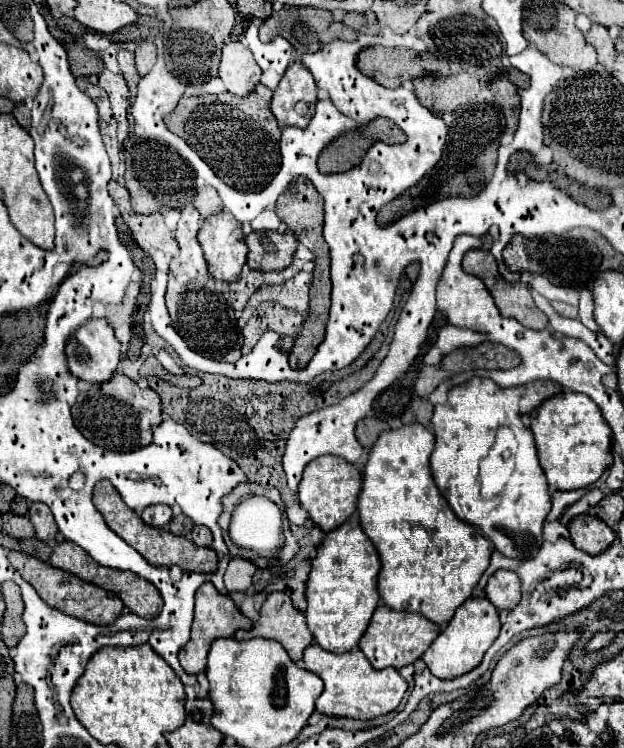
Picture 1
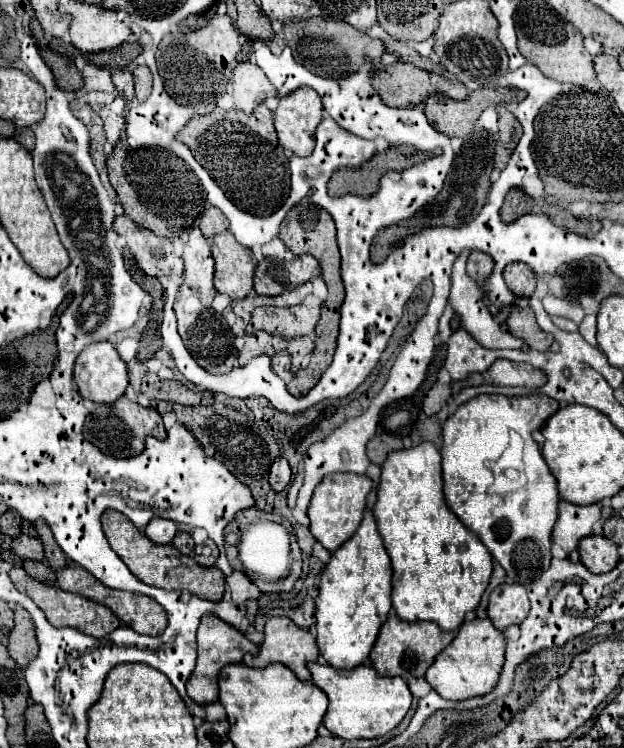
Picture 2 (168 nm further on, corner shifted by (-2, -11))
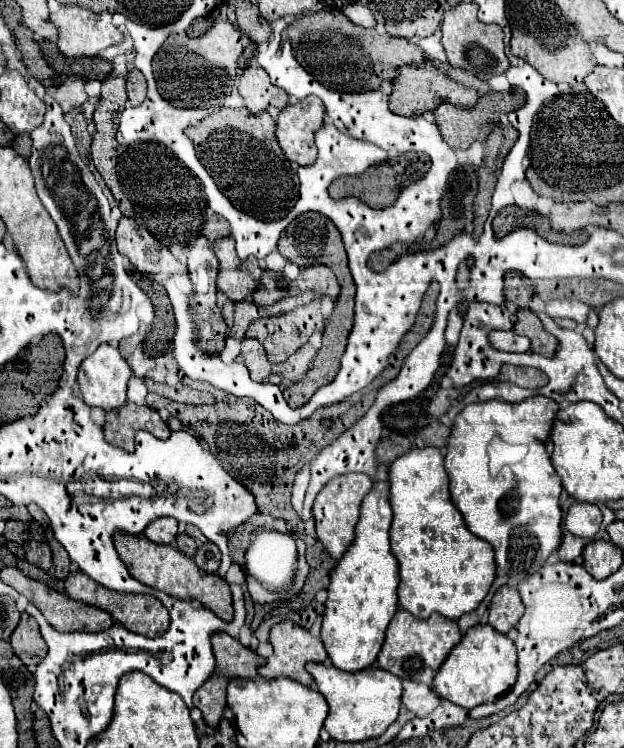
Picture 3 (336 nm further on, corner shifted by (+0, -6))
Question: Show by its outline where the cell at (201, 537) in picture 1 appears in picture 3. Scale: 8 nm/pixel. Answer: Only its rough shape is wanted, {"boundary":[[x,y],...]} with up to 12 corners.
{"boundary":[[214,543],[198,547],[196,565],[206,573],[216,573],[220,549]]}

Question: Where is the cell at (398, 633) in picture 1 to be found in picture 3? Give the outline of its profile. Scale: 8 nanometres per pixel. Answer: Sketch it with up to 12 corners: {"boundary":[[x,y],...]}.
{"boundary":[[398,613],[388,625],[378,665],[426,683],[462,633],[436,613]]}

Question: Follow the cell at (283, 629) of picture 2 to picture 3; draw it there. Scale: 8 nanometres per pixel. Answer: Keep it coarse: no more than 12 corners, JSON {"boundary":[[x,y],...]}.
{"boundary":[[282,621],[272,627],[274,655],[258,669],[264,679],[312,685],[308,661],[328,659],[320,637]]}

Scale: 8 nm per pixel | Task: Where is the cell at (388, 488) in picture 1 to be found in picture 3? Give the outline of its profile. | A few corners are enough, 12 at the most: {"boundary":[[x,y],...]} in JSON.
{"boundary":[[436,447],[390,465],[400,607],[454,621],[494,549],[452,503]]}

